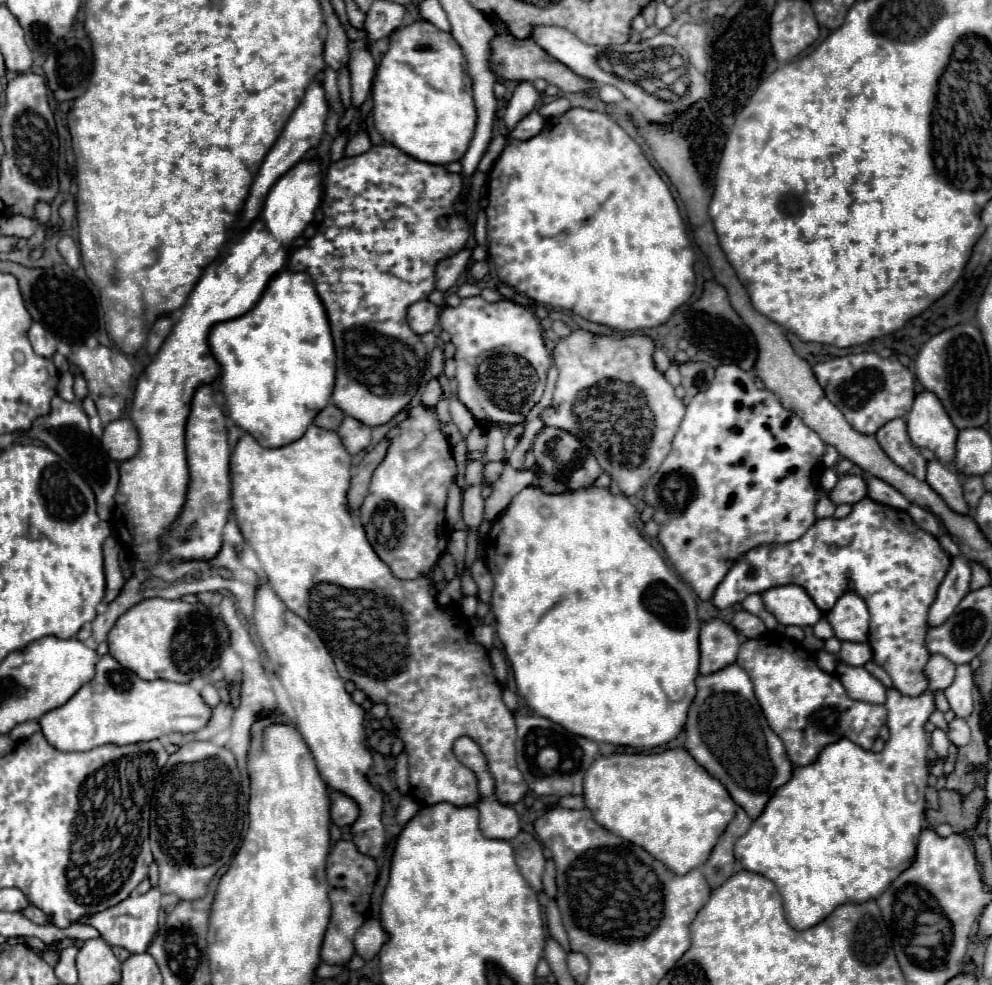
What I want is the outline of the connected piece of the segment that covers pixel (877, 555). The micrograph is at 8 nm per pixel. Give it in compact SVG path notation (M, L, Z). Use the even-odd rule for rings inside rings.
M864 497L852 505L848 517L844 519L828 517L816 521L808 529L808 533L804 533L804 537L798 541L792 541L788 545L762 545L748 551L746 557L742 557L716 587L712 595L712 605L718 609L726 609L734 603L742 603L750 593L764 593L772 587L794 583L804 587L818 605L818 609L826 613L826 609L832 609L836 599L854 581L854 591L866 601L870 611L870 647L874 651L872 657L874 663L888 671L896 691L908 697L918 697L928 691L928 677L924 673L924 667L930 659L930 653L924 645L928 633L926 613L928 613L928 605L932 605L932 597L936 597L936 589L944 579L950 563L952 563L950 555L940 547L936 537L932 537L928 531L920 527L916 537L916 523L906 511Z

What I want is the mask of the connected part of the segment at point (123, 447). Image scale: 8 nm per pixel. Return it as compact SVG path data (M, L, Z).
M116 419L106 425L102 447L112 461L128 461L136 455L140 445L138 431L130 419Z

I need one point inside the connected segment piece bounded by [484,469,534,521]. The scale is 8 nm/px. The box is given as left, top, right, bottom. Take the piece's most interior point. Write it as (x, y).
(510, 482)

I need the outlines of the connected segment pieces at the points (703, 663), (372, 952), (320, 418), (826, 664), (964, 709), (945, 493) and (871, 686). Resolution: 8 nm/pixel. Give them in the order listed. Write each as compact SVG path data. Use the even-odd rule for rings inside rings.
M710 619L700 627L700 673L708 675L736 661L740 641L732 625Z
M368 919L356 933L354 937L354 949L356 955L360 955L364 961L370 961L378 955L380 947L386 941L386 933L380 929L380 921L378 919Z
M330 403L330 405L326 405L326 407L316 415L314 423L320 425L320 427L324 427L324 429L336 429L336 425L340 425L342 417L344 417L344 413Z
M820 651L818 657L816 657L816 661L818 661L820 669L824 669L826 673L834 673L834 665L836 665L836 657L834 655L830 655L826 651Z
M958 665L956 667L956 677L952 681L950 687L944 689L944 695L950 703L950 709L956 713L956 717L960 719L968 719L970 713L974 711L974 695L976 695L976 687L974 687L974 677L968 665Z
M928 461L926 467L926 483L944 497L948 507L956 513L968 513L966 501L962 497L962 483L954 471L944 467L940 461Z
M838 661L836 677L840 677L842 685L846 687L846 693L852 699L872 701L872 703L884 703L886 701L886 689L864 667L852 667L852 665Z

